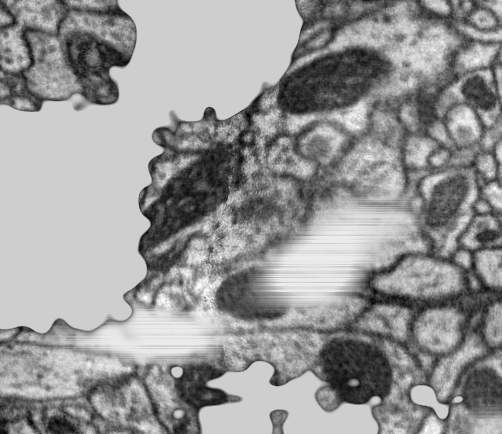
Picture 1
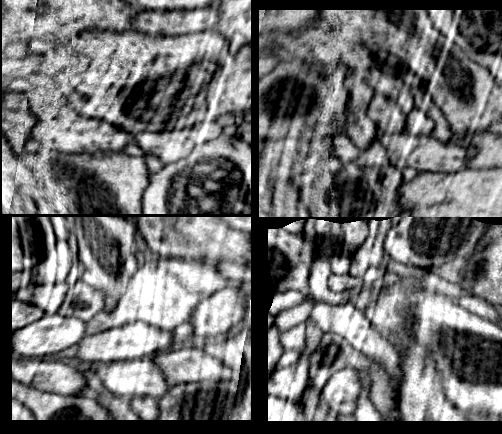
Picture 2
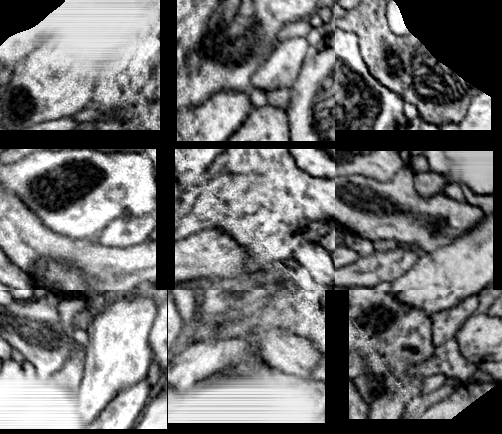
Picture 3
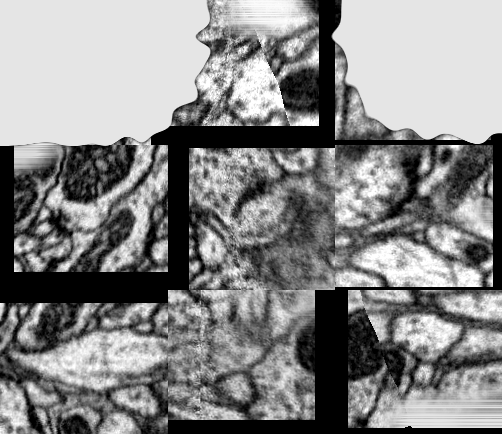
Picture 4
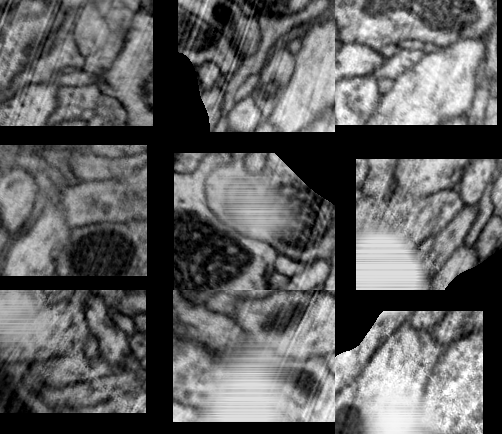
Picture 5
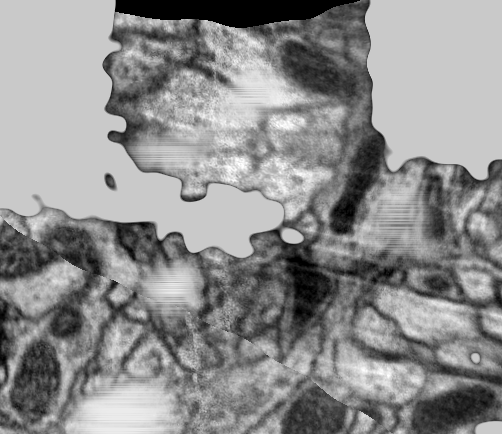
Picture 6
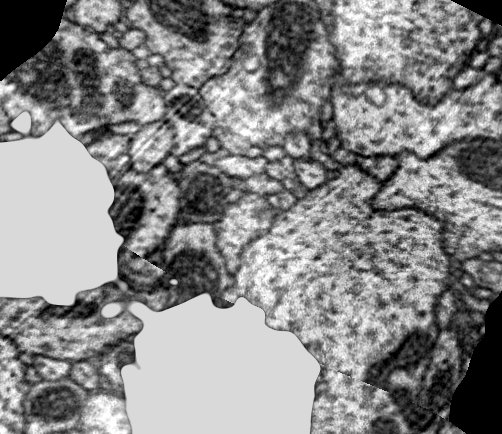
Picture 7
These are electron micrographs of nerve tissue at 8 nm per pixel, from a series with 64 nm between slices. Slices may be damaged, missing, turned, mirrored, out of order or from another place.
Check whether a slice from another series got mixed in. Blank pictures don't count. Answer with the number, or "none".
7

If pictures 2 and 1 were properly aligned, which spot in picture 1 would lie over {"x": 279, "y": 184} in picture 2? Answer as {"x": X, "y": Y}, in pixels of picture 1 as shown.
{"x": 282, "y": 374}

